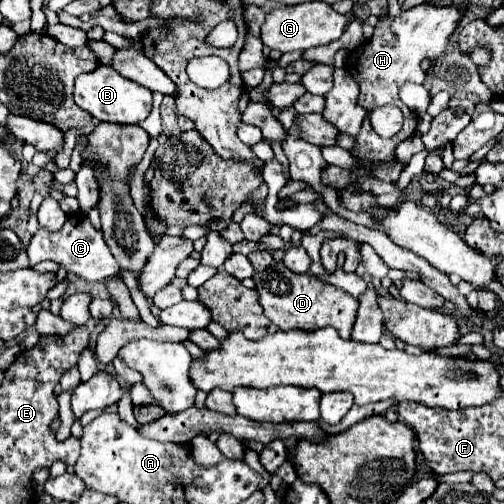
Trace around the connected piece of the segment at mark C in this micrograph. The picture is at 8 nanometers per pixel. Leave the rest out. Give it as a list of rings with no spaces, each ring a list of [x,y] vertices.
[[[84,213],[68,215],[64,227],[58,231],[46,231],[44,227],[38,229],[32,235],[32,241],[28,245],[28,257],[30,257],[32,265],[46,261],[46,259],[56,261],[58,265],[66,267],[70,273],[74,273],[86,281],[104,281],[104,279],[110,279],[120,273],[118,261],[114,259],[114,255],[110,255],[110,247],[106,247],[102,229],[96,229]]]

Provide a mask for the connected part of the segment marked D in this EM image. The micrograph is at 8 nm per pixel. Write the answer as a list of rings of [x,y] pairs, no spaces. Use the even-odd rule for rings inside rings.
[[[258,251],[258,253],[250,253],[248,255],[252,267],[254,267],[254,283],[256,283],[256,291],[258,291],[258,301],[260,305],[264,307],[264,315],[282,331],[290,331],[290,329],[304,329],[304,331],[314,331],[318,327],[334,327],[338,331],[338,335],[342,339],[350,339],[350,333],[352,333],[352,325],[354,325],[354,319],[356,319],[356,311],[358,311],[358,301],[310,275],[310,273],[304,273],[304,275],[298,275],[298,273],[292,273],[290,269],[284,267],[282,261],[274,261],[272,253],[266,253],[266,251]]]

